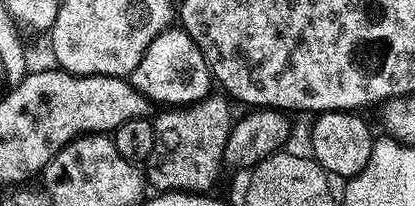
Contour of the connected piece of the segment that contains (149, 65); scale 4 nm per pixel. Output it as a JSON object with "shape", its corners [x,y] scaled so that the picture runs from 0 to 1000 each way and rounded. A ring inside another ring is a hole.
{"shape":[[[407,126],[361,204],[342,262],[342,301],[318,345],[313,403],[376,515],[451,515],[489,485],[513,422],[516,374],[482,228],[434,126]],[[395,505],[395,510],[386,510]]]}

